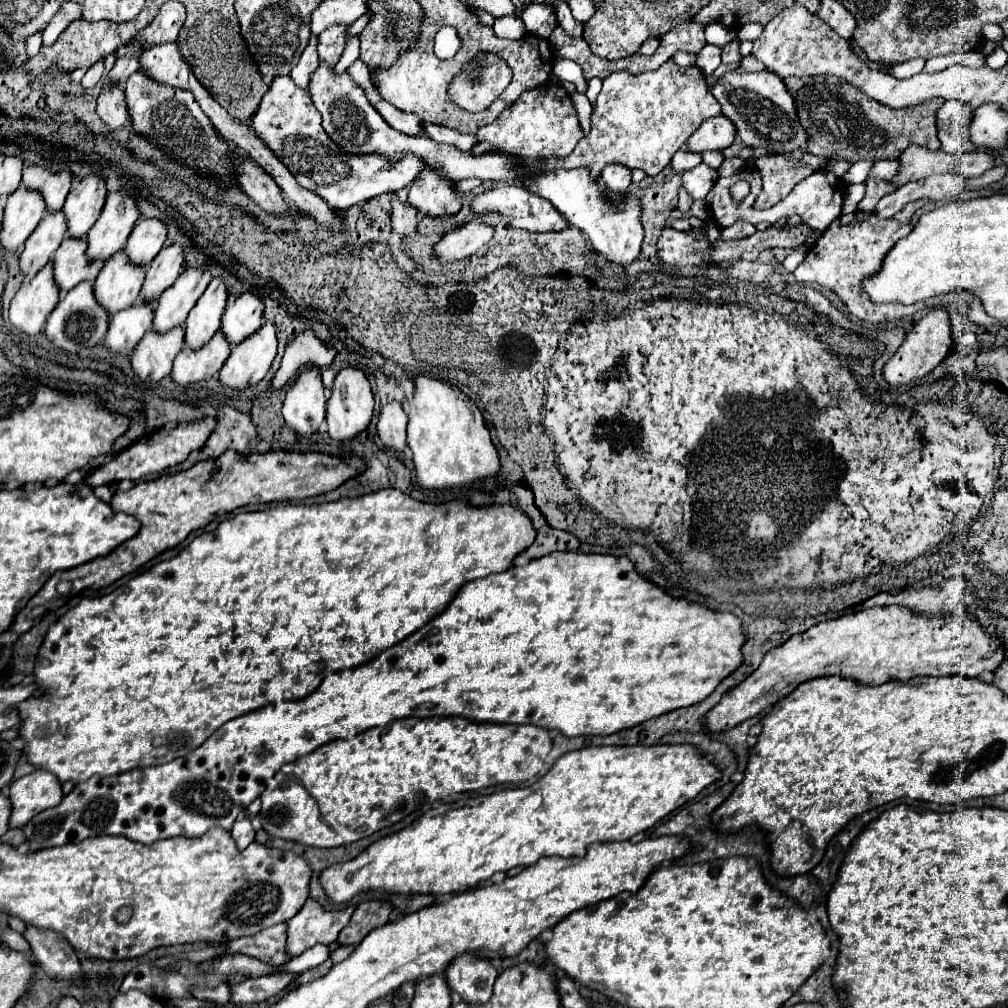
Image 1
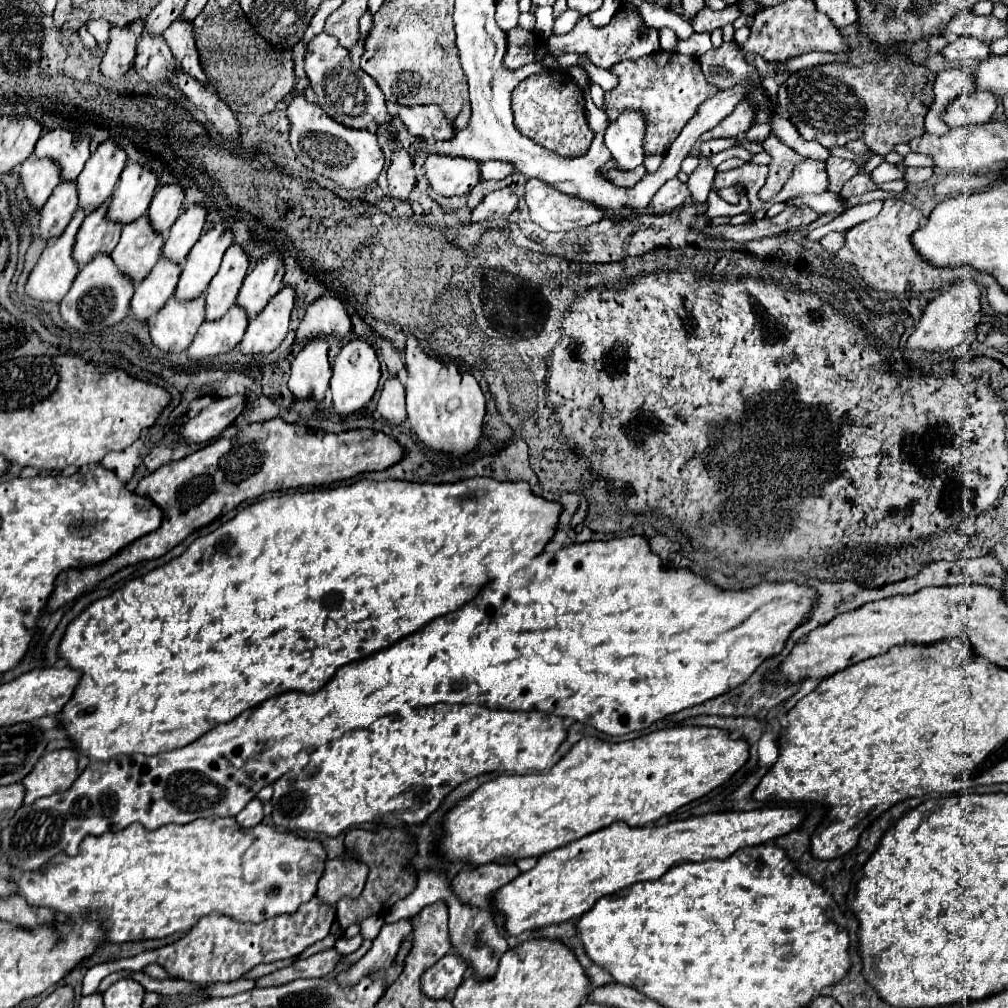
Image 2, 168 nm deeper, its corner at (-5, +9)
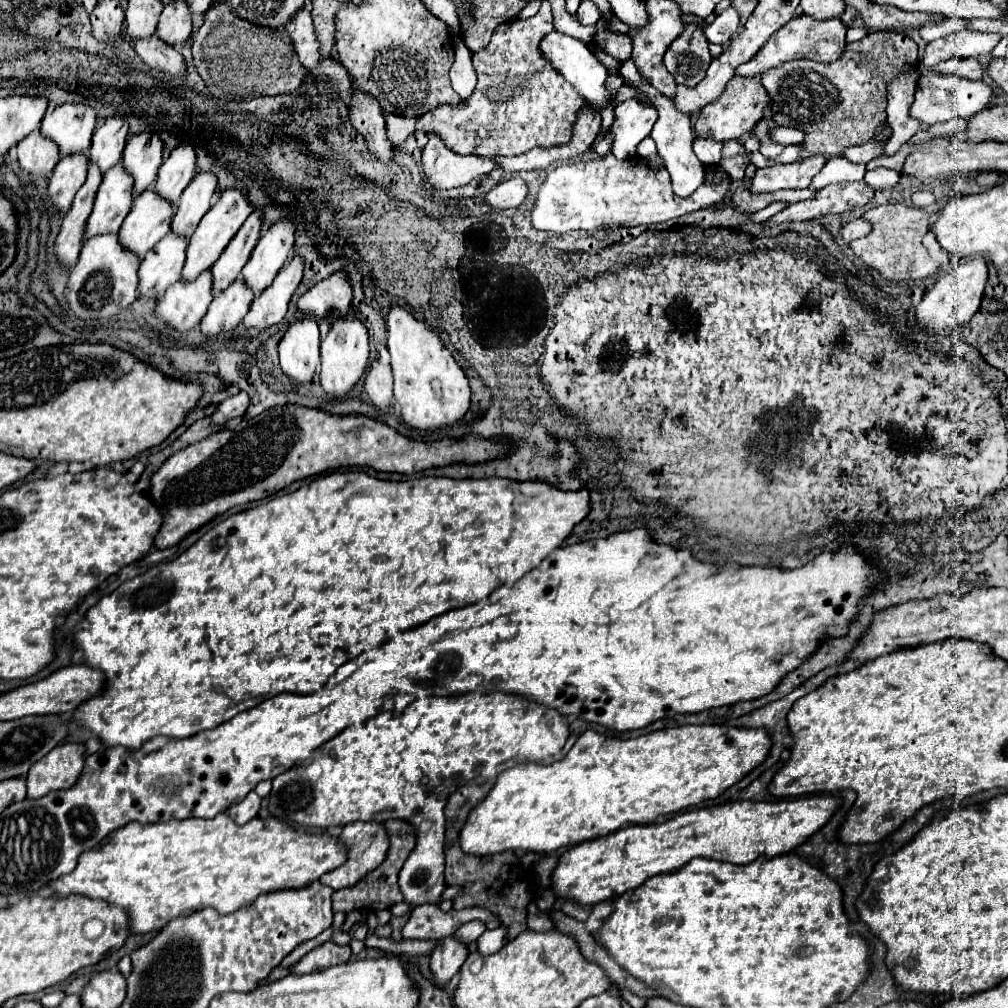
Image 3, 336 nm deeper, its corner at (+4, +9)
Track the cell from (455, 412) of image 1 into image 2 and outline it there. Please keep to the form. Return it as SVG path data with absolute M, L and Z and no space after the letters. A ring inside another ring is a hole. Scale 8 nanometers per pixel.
M409 335L405 347L407 361L407 413L411 431L417 439L443 455L463 457L471 453L479 439L483 437L483 419L485 419L485 397L471 373L461 371L455 363L439 363L437 359L423 353L419 341Z

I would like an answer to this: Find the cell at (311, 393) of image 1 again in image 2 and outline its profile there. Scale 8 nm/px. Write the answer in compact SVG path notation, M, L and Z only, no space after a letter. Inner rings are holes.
M325 339L309 341L293 359L289 375L289 391L297 401L315 399L321 403L329 387L331 367L327 361Z

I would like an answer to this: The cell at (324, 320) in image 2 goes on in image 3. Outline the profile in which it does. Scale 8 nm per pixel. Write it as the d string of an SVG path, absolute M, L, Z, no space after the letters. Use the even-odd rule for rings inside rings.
M336 271L330 277L318 281L298 299L298 309L310 317L324 317L330 311L346 315L352 301L352 283L344 271Z

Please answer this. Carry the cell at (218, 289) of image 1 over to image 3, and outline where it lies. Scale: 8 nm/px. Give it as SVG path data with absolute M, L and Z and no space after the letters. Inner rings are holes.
M256 209L240 227L240 231L232 237L220 259L212 267L214 277L214 293L228 287L242 271L242 267L248 263L252 249L256 247L260 239L262 229L262 211Z

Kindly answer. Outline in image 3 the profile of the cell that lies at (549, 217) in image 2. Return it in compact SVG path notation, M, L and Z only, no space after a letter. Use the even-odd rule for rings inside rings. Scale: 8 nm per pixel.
M608 155L604 159L560 165L548 173L538 201L532 209L530 221L536 229L564 235L574 229L600 231L600 229L620 229L636 225L656 225L668 219L682 217L686 213L716 205L726 199L732 181L722 181L720 185L700 185L690 197L678 197L672 191L670 175L666 169L650 169L642 157L616 159Z

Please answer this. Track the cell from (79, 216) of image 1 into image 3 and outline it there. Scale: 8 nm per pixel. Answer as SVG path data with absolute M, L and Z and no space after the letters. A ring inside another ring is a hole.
M108 117L100 121L100 125L96 127L88 155L90 161L96 163L102 173L106 173L108 167L116 165L122 159L126 135L128 135L128 121L122 117Z

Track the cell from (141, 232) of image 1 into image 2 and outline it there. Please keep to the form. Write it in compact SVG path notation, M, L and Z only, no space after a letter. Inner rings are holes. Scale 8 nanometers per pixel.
M167 185L167 187L157 187L151 207L147 211L149 225L153 231L159 235L165 235L169 227L177 221L181 215L181 203L183 203L183 189L177 185Z

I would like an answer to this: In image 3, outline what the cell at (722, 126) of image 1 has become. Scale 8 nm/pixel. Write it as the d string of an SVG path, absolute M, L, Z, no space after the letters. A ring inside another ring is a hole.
M734 75L734 79L726 85L722 95L700 109L700 115L696 119L696 135L698 137L710 137L716 141L728 141L728 139L742 139L750 135L754 125L764 117L764 111L770 105L770 95L764 89L762 83L758 83L756 77L740 77Z

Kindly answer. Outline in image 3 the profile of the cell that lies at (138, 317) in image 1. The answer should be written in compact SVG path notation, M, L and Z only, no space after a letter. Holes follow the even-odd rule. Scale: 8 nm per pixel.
M168 233L144 255L138 271L140 295L160 299L160 295L180 279L186 261L186 247L188 237Z

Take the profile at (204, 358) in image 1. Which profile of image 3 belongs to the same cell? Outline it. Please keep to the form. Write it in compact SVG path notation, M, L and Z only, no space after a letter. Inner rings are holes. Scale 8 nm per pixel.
M238 277L230 287L214 295L208 313L200 321L200 329L204 335L218 335L220 331L234 329L254 299L254 291L246 285L242 277Z

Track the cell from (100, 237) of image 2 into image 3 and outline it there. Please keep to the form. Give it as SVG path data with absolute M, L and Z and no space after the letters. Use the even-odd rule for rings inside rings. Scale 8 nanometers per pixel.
M122 161L106 171L104 181L96 195L94 211L88 217L86 239L102 233L118 233L124 217L132 209L134 201L132 189L134 189L134 179L124 169Z

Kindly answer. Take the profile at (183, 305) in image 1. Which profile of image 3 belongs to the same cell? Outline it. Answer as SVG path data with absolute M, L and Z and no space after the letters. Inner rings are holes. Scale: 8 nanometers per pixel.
M226 189L226 191L222 191L218 201L202 217L198 229L190 237L188 257L186 257L186 265L182 269L182 279L196 279L204 269L212 267L218 261L218 255L226 249L230 239L238 233L238 229L242 227L242 223L246 221L246 217L252 211L254 211L254 207L252 207L252 203L248 199L248 191L246 189Z

